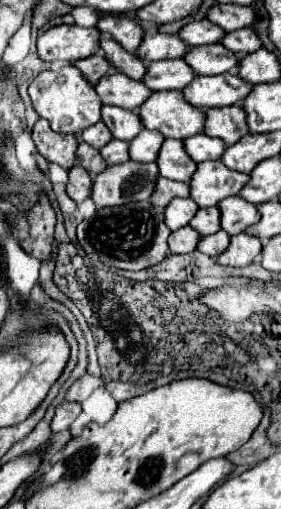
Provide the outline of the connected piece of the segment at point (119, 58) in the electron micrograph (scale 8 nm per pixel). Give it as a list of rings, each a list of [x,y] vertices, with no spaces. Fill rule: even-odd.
[[[109,34],[101,36],[101,50],[105,52],[107,60],[125,76],[129,76],[133,80],[141,80],[145,76],[145,62],[141,58],[137,58],[137,54],[131,54],[127,50],[123,50],[121,46],[117,46],[117,42],[113,42],[113,38],[109,38]]]

